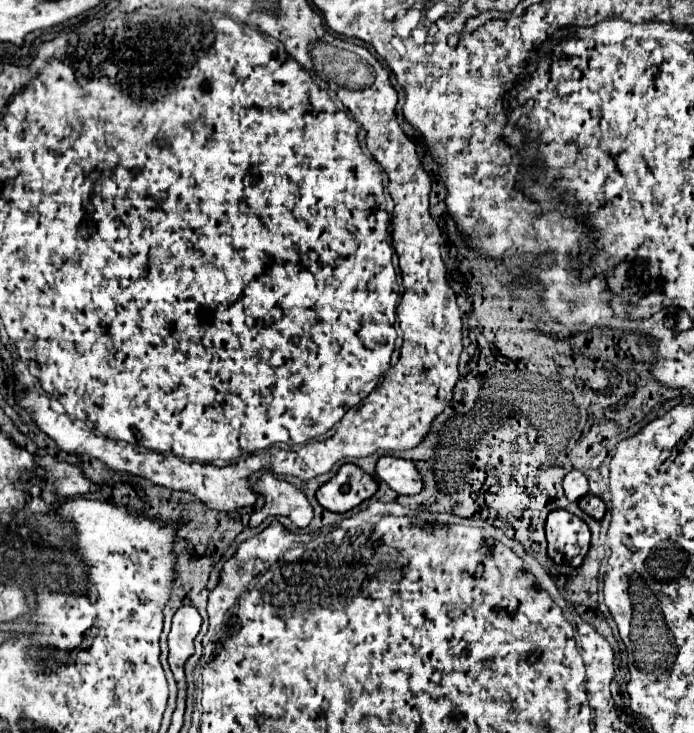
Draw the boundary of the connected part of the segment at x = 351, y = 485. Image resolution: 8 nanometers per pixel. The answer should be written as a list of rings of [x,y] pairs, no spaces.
[[[344,464],[338,474],[318,488],[320,506],[330,512],[348,512],[372,498],[378,490],[378,480],[354,464]]]

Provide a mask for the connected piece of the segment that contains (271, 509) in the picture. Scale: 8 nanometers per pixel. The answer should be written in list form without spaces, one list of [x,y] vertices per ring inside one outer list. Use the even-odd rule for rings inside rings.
[[[266,472],[262,476],[256,490],[260,490],[260,494],[266,496],[266,504],[262,510],[252,514],[250,528],[260,526],[262,520],[266,520],[268,516],[288,516],[298,528],[306,528],[314,518],[312,506],[304,492],[300,492],[286,480],[276,478],[272,472]]]

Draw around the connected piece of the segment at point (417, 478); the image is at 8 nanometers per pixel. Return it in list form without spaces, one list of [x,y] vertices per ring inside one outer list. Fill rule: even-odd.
[[[382,456],[376,464],[376,474],[398,494],[412,496],[412,494],[422,492],[424,488],[424,480],[418,468],[410,460],[404,460],[404,458]]]

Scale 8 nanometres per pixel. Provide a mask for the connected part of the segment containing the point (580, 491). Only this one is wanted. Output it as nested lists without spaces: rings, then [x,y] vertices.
[[[580,470],[568,472],[566,478],[564,478],[564,492],[566,492],[566,498],[570,502],[576,502],[582,496],[586,496],[588,494],[588,480],[586,480],[586,476]]]

